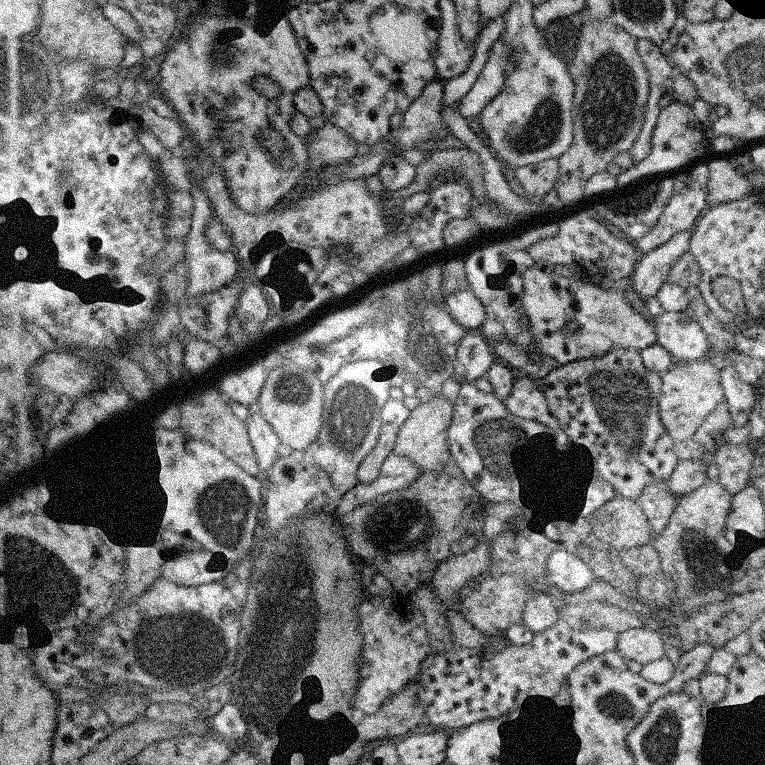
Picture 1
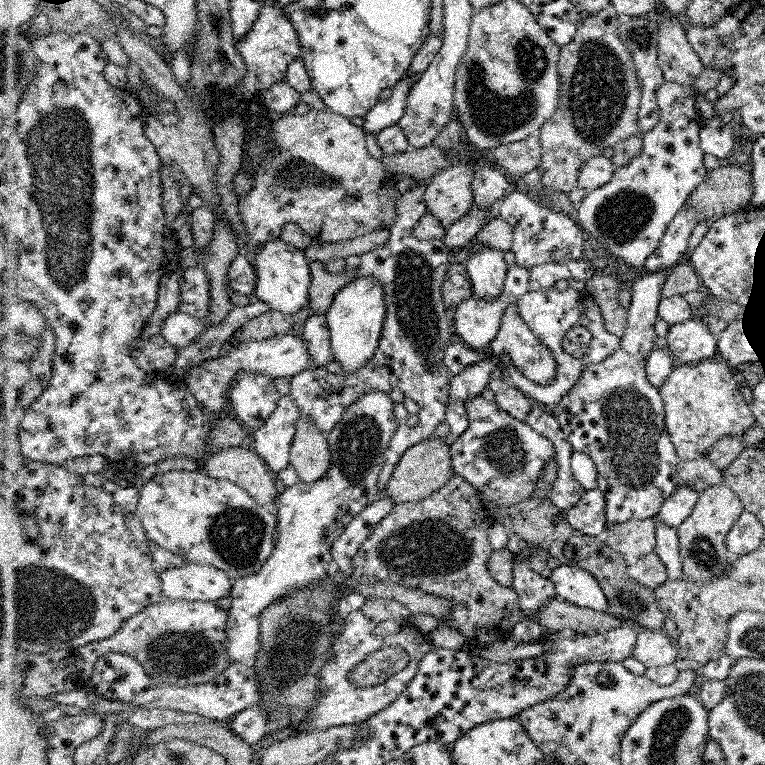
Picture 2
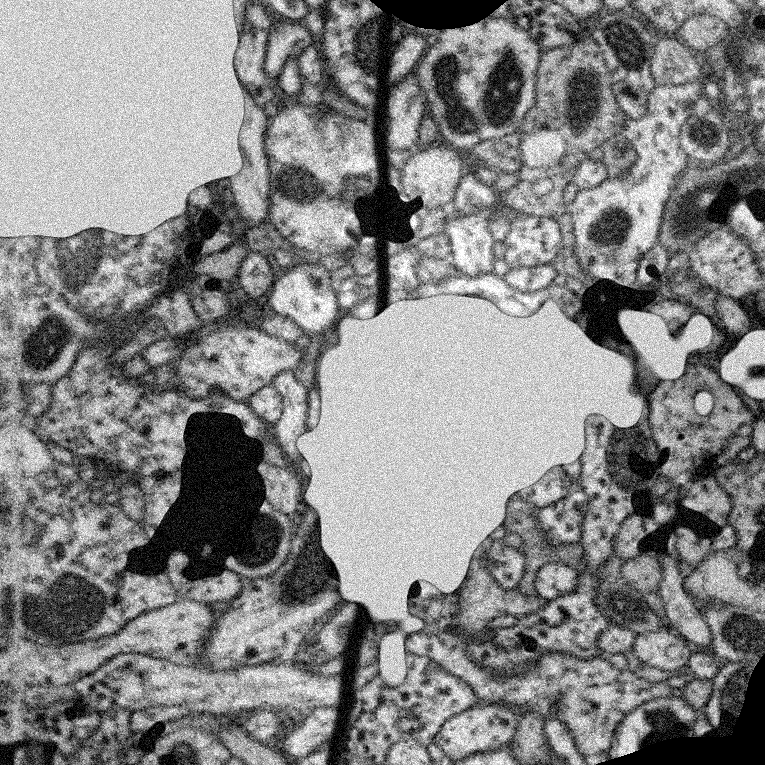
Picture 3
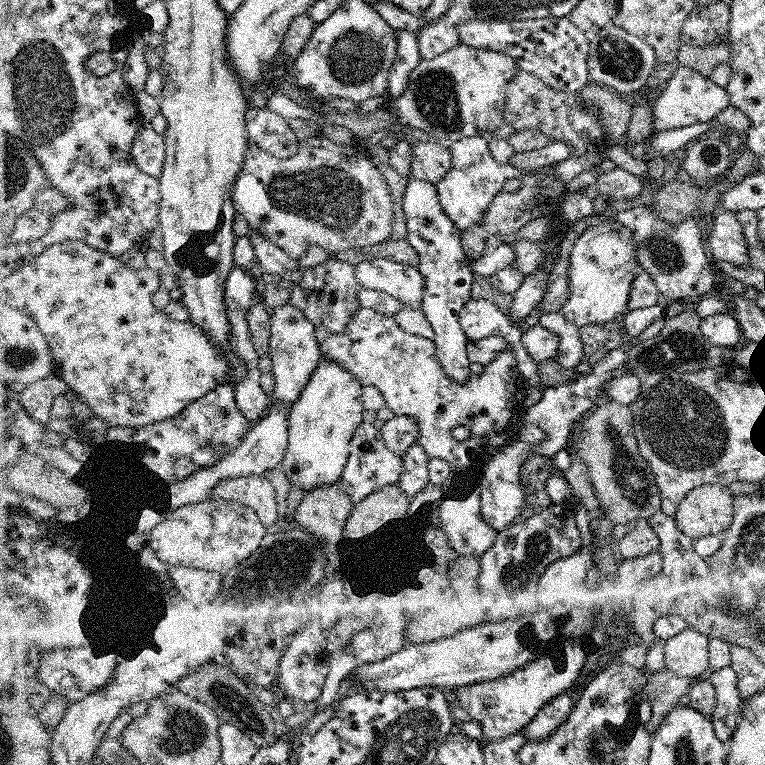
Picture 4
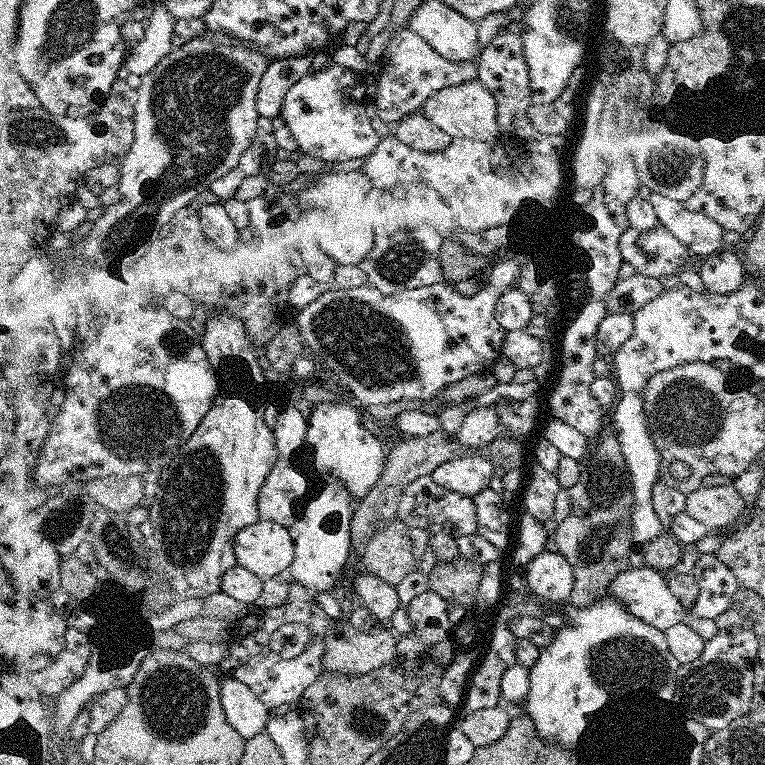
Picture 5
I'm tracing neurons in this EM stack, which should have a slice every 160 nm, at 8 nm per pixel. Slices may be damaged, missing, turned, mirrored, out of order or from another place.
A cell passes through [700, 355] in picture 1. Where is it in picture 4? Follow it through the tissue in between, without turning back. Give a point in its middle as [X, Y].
[721, 330]

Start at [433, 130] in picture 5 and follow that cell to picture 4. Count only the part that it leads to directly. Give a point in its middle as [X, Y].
[431, 161]

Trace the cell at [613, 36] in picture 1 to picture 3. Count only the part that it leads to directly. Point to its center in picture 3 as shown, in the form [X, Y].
[576, 111]

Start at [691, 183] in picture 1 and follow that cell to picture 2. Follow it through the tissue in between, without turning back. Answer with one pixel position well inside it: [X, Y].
[675, 244]

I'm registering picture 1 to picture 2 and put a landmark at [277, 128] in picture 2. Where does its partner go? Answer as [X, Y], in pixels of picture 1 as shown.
[284, 144]

